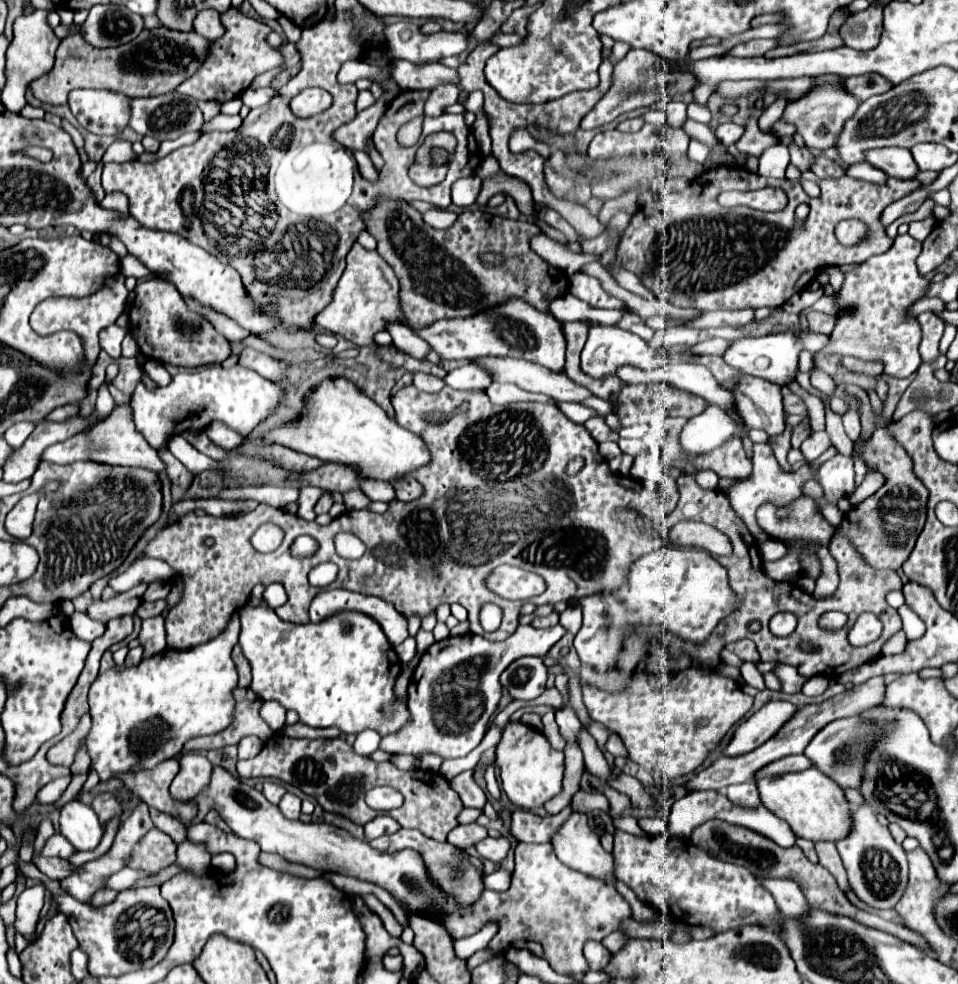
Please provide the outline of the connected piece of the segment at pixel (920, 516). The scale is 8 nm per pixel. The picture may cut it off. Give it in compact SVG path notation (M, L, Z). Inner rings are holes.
M878 428L870 440L855 444L854 452L861 454L868 467L878 467L884 476L884 486L864 502L856 504L854 510L846 514L838 530L854 542L866 562L876 568L898 570L912 552L916 538L926 522L926 504L930 496L928 488L914 474L914 462L910 454L890 434L888 428Z

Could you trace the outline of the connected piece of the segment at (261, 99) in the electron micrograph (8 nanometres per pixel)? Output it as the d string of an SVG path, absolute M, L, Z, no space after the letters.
M260 88L260 90L246 90L240 98L242 98L242 102L244 102L244 106L248 106L248 108L258 108L258 106L264 106L264 104L268 104L270 102L270 98L272 98L272 90L270 88Z

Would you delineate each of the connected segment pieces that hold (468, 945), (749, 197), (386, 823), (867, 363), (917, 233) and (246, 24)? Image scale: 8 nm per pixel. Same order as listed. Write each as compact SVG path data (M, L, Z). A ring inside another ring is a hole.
M486 924L478 934L472 934L472 936L468 936L468 938L460 938L460 940L454 940L454 952L456 952L456 958L468 960L474 952L484 950L484 948L488 946L490 938L494 936L494 930L498 930L498 926Z
M762 188L762 190L750 190L750 192L722 192L720 194L722 206L750 206L756 210L770 210L778 212L782 206L788 204L786 192L780 188Z
M376 816L374 820L370 820L366 826L364 826L364 832L366 832L366 840L374 840L382 834L392 834L394 830L398 830L398 822L390 816Z
M844 358L842 360L844 366L852 368L852 370L858 370L858 372L864 372L868 376L878 376L882 370L884 370L884 364L880 360L860 360L860 358Z
M926 218L926 220L920 220L920 222L910 222L910 234L914 236L914 238L920 238L920 240L924 240L930 232L932 232L932 228L934 228L934 218Z
M238 8L224 12L220 20L226 28L226 34L210 44L210 58L206 58L206 62L202 64L202 70L198 70L194 78L188 78L182 86L178 86L178 92L192 96L194 100L216 100L220 104L228 102L240 96L258 74L278 68L284 62L282 54L266 44L266 34L272 30L264 22L244 16Z

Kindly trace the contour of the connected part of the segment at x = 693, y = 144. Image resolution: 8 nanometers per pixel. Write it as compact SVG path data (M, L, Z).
M693 138L690 141L689 147L688 147L688 158L691 159L691 155L694 158L694 160L697 158L697 161L700 162L702 165L707 160L707 157L709 155L709 149L706 145L698 142L697 140L694 140Z

